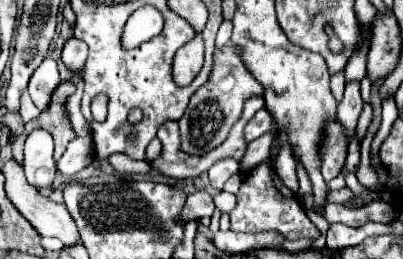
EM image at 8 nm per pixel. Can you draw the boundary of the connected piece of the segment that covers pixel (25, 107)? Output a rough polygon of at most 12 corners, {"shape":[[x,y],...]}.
{"shape":[[28,91],[20,99],[20,115],[24,123],[38,117],[40,109],[32,105]]}

